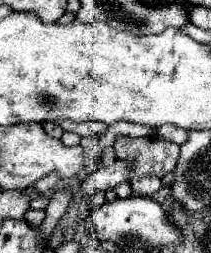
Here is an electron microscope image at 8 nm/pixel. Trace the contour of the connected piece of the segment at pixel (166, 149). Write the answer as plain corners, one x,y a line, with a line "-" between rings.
121,136
115,140
113,150
119,160
133,164
135,176
157,176
173,172
177,166
179,146
175,142
167,142
159,136
151,138
129,138

